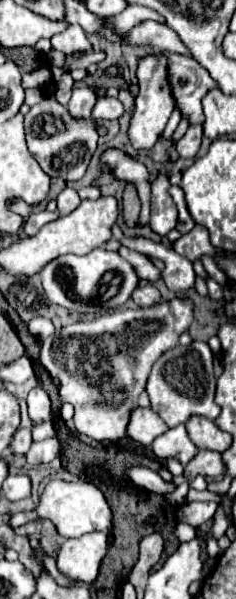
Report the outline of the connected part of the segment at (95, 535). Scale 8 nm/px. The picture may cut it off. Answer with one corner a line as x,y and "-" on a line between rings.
93,531
77,539
65,539
57,553
57,569
71,579
93,583
105,553
107,533

